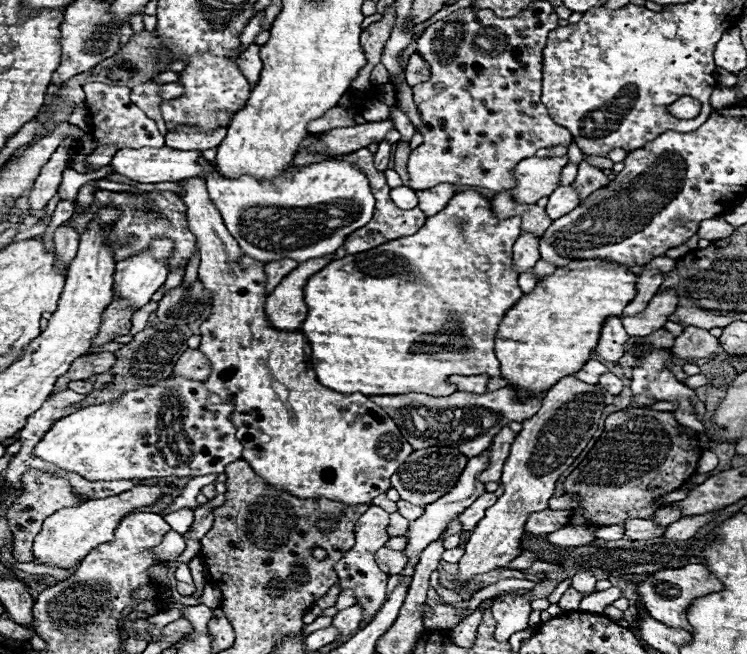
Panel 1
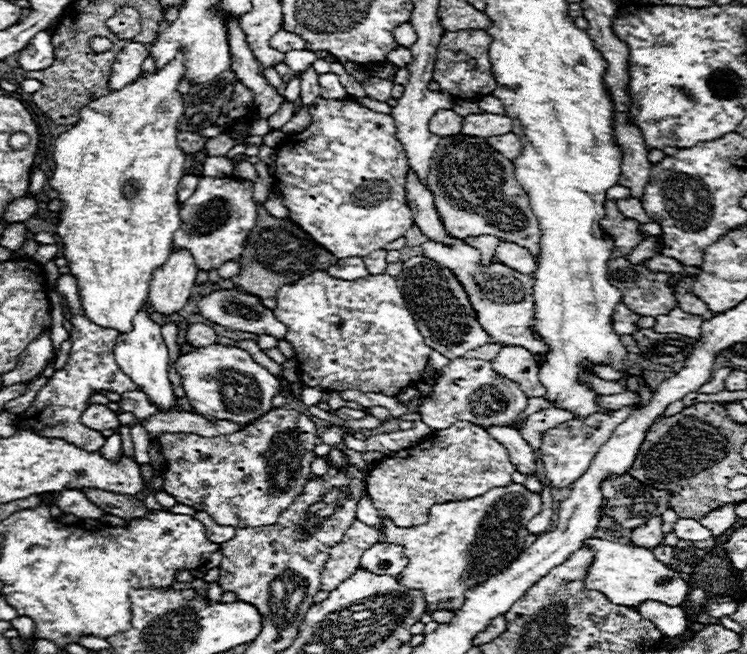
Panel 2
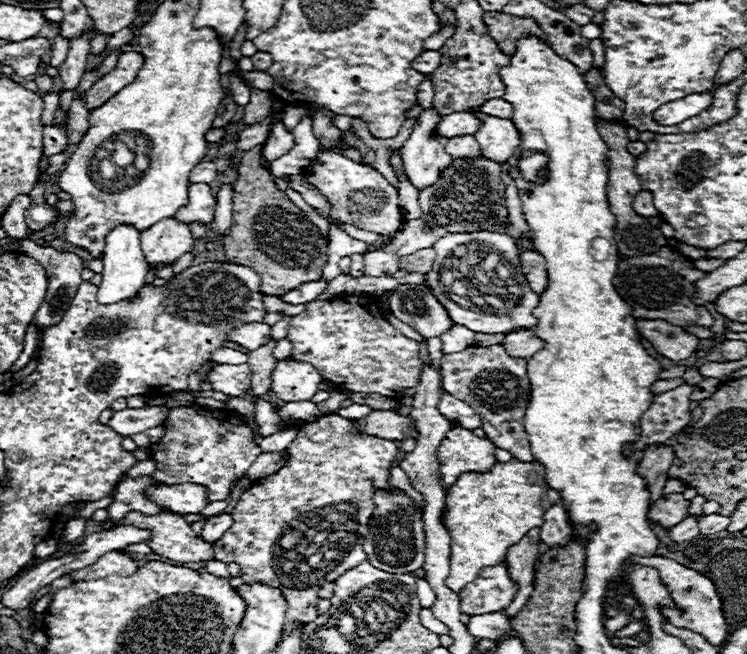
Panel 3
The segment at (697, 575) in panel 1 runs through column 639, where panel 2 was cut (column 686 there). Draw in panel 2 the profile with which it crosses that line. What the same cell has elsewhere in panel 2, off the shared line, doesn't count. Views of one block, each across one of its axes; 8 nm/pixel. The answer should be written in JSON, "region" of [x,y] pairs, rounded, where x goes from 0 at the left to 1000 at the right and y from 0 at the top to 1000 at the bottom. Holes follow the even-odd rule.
{"region":[[[787,823],[782,835],[795,841],[795,856],[784,872],[782,896],[787,902],[806,905],[817,920],[833,927],[849,927],[859,917],[878,917],[892,920],[894,927],[910,927],[921,911],[921,893],[910,884],[905,872],[886,865],[867,838],[838,835],[830,829],[817,829],[806,823]]]}

